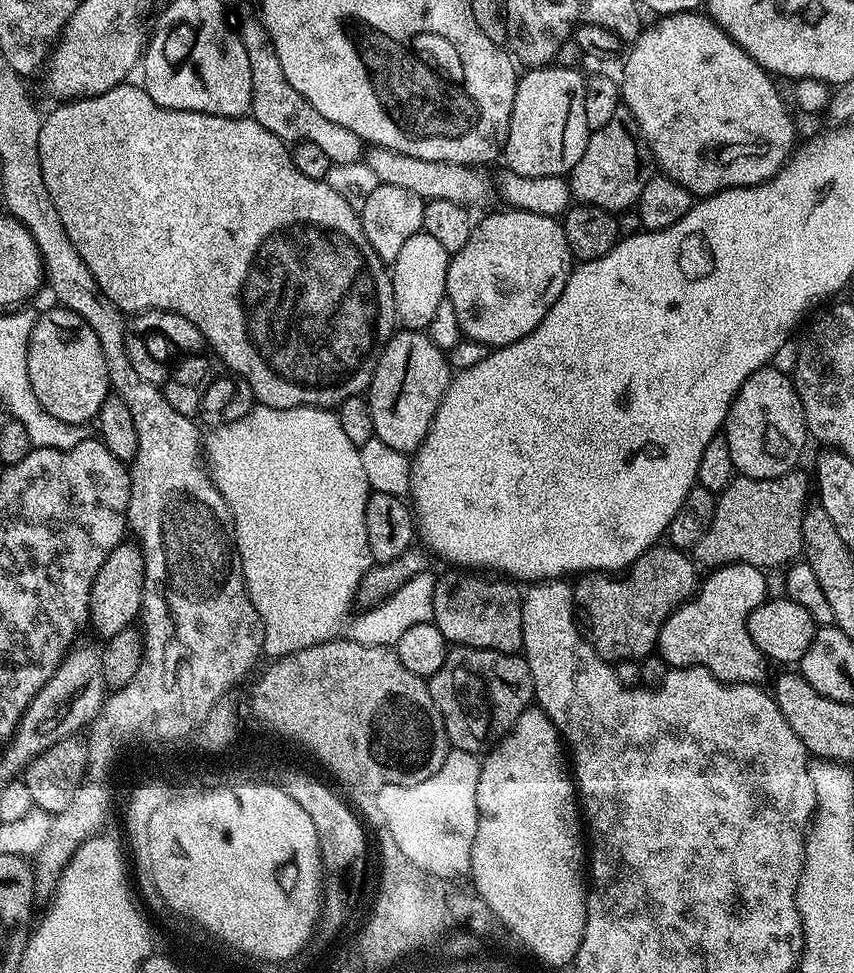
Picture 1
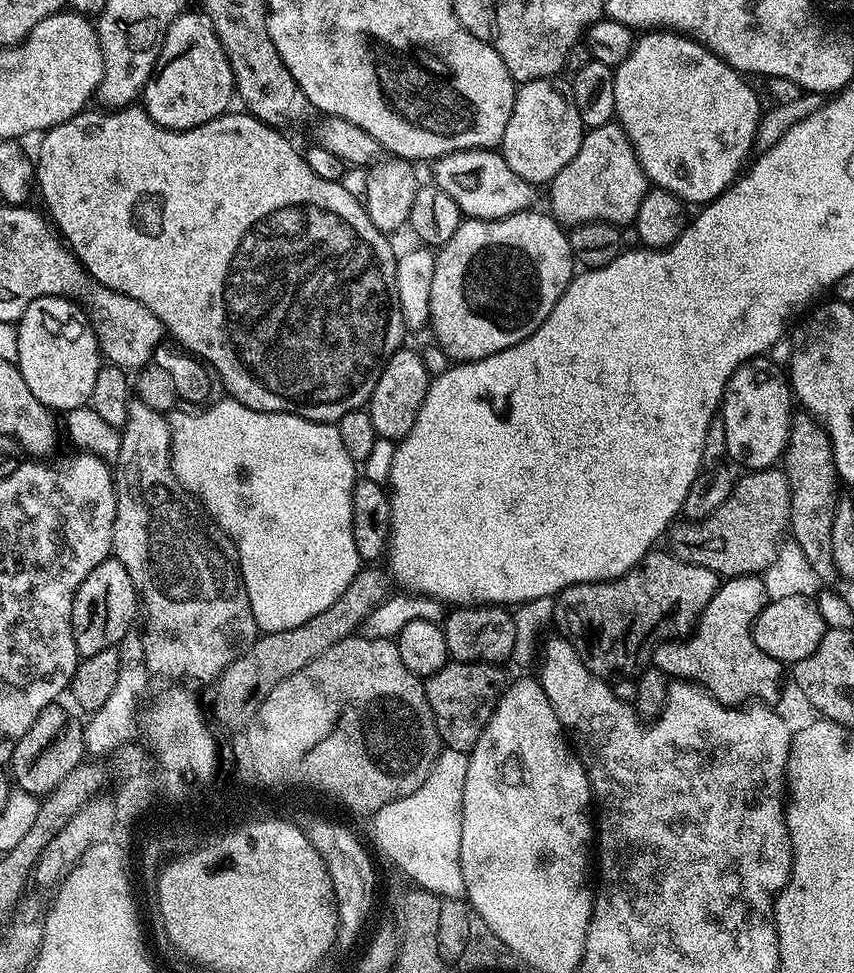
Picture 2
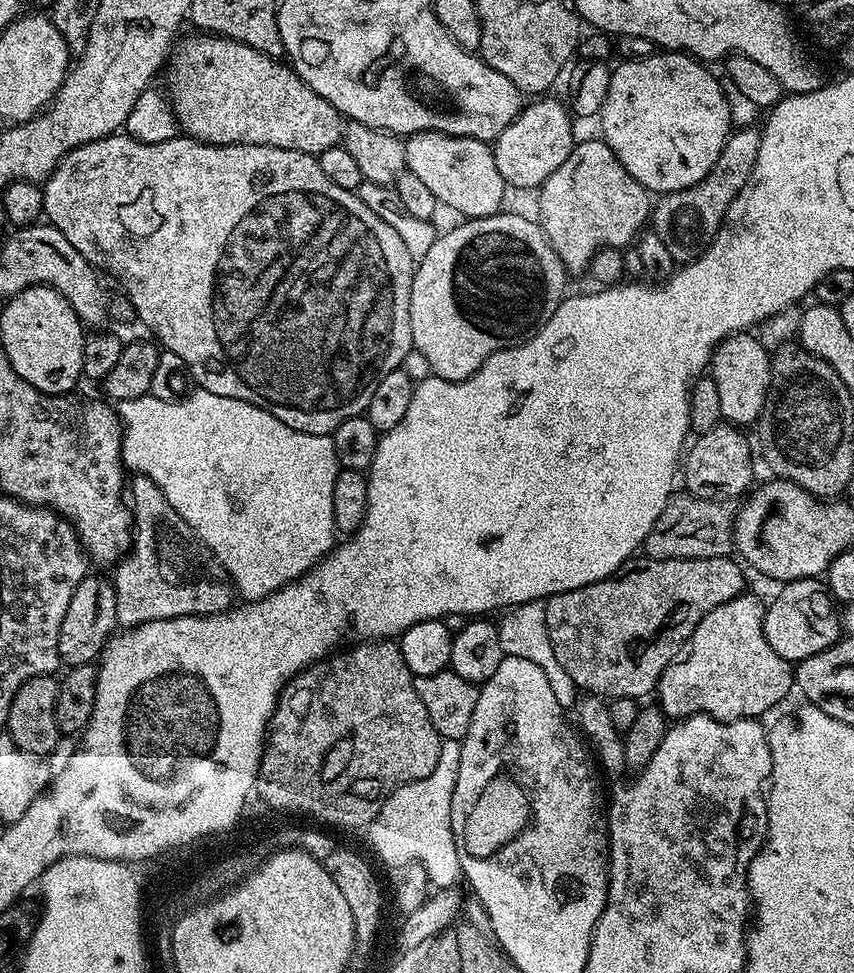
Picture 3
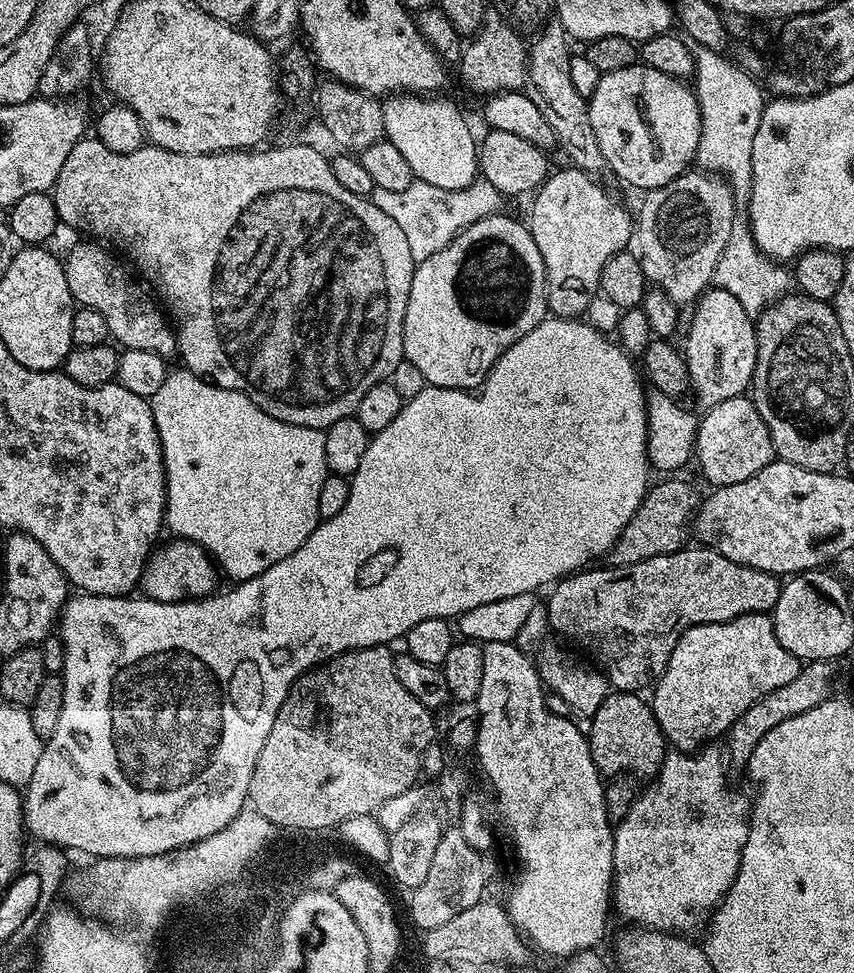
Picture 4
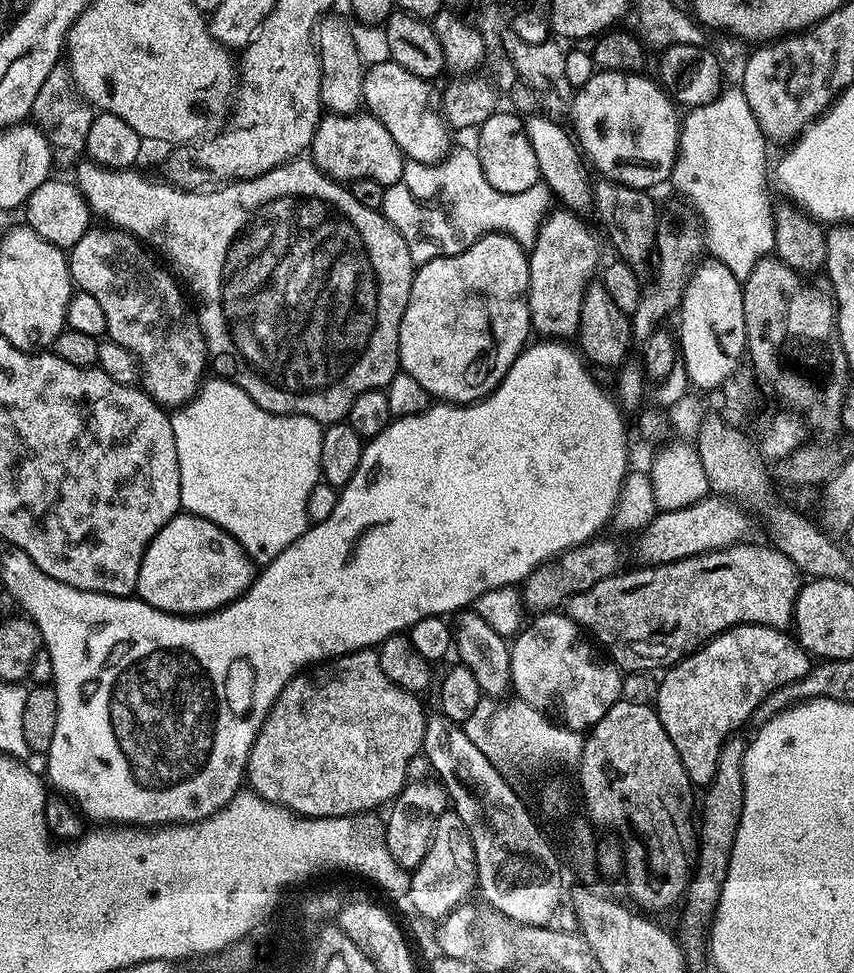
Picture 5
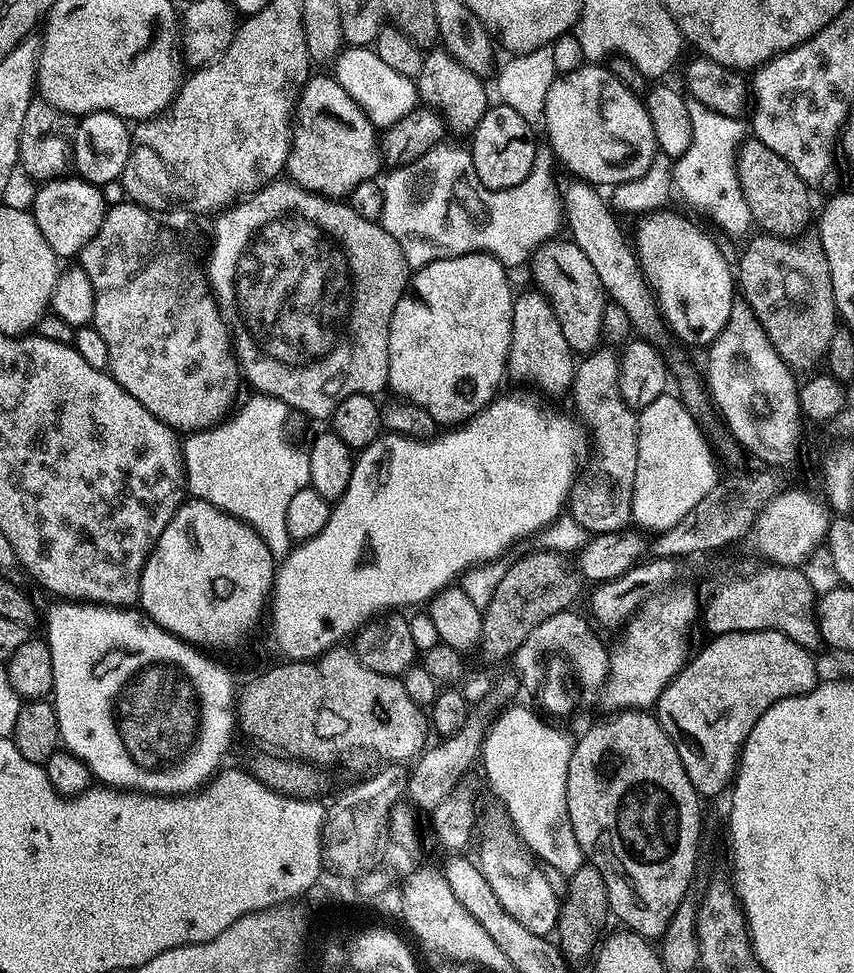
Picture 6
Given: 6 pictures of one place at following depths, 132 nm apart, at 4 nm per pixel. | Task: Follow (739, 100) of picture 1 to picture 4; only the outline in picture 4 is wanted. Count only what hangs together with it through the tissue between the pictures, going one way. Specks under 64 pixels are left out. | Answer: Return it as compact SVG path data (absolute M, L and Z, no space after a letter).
M638 62L634 66L626 66L626 70L603 73L598 90L587 97L587 103L594 135L613 177L616 175L618 179L625 180L632 188L647 190L666 186L666 182L674 182L674 178L689 171L696 159L702 122L700 103L696 101L695 91L685 81L675 80L670 74L662 74L662 70L654 70Z

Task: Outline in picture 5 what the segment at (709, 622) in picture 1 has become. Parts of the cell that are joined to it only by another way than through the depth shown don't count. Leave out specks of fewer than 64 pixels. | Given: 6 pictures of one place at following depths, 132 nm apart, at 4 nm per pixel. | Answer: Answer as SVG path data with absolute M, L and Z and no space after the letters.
M740 624L709 640L697 652L691 652L661 675L664 677L656 688L654 707L662 726L666 726L666 734L670 734L670 742L674 742L674 750L678 750L678 758L682 758L682 766L686 766L686 774L693 785L707 786L712 781L714 770L718 766L718 754L728 737L739 733L739 728L751 721L752 715L769 694L790 682L801 680L808 673L809 667L809 653L795 635L761 624Z

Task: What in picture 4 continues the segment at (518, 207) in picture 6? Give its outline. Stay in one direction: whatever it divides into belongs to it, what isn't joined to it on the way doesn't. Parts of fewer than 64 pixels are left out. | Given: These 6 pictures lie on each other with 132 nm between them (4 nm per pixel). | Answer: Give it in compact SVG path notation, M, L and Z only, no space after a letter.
M477 178L469 188L462 190L444 190L442 186L430 186L425 180L413 179L406 190L382 190L377 187L370 199L378 210L382 210L382 214L398 222L402 234L406 234L410 254L419 262L438 254L438 250L446 247L461 229L487 216L497 215L501 211L502 193L483 178Z

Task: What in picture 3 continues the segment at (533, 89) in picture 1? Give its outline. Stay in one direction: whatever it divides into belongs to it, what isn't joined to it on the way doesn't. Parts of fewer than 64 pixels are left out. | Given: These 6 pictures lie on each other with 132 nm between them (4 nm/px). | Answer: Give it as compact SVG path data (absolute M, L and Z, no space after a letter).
M536 98L532 105L521 107L519 114L502 130L502 134L494 141L492 153L498 166L498 174L502 174L505 185L516 188L539 189L540 185L566 162L572 152L574 137L572 137L573 117L563 103L556 100Z

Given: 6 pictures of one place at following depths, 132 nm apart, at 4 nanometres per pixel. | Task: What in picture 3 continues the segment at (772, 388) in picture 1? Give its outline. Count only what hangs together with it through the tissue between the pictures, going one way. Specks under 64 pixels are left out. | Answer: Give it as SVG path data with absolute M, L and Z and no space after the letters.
M737 334L728 336L716 345L716 352L712 355L710 375L714 386L718 386L718 402L722 406L721 417L733 426L755 425L764 413L764 404L768 400L768 393L772 388L772 356L760 345L759 340L752 334Z

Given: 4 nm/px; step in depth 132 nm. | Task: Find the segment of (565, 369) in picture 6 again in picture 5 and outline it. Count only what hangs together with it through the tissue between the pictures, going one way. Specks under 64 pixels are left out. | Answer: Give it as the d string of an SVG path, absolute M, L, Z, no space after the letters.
M567 210L549 211L544 217L544 224L536 243L527 253L528 258L528 314L531 331L537 337L551 338L556 342L568 342L577 335L580 326L582 297L588 284L588 279L593 277L592 271L601 263L600 252L596 249L596 240L588 233L587 228L575 212Z

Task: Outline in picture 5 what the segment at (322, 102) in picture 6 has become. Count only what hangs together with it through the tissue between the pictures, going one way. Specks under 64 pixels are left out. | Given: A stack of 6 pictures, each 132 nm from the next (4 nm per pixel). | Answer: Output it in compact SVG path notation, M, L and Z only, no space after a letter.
M371 114L321 115L312 139L310 159L327 176L337 182L351 182L370 178L382 185L390 185L402 178L406 157L398 142L390 138L390 130L382 126Z

